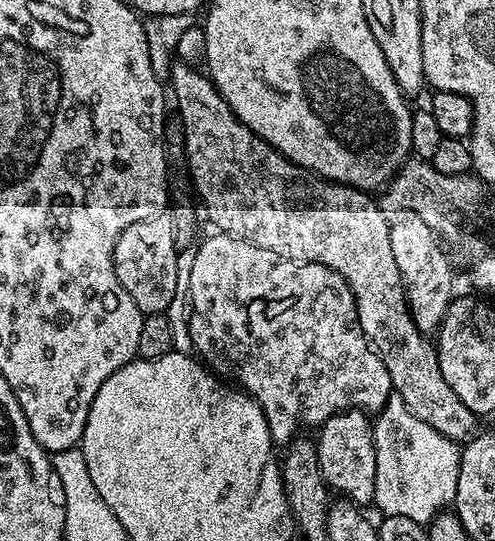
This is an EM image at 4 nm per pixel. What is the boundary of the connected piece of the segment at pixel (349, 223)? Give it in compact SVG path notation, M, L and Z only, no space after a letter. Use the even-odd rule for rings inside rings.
M183 61L172 63L169 87L171 85L175 90L175 103L179 106L177 116L184 125L185 149L194 194L199 203L203 202L203 207L215 226L212 228L241 241L261 245L261 249L273 249L273 253L286 259L298 263L320 263L341 273L355 298L361 329L381 357L385 369L389 369L392 392L421 421L433 425L437 433L458 444L470 439L477 431L477 416L467 408L465 401L461 401L461 397L457 397L457 393L453 393L453 389L449 389L445 377L441 377L436 344L432 340L430 343L427 340L430 338L419 331L413 321L411 307L407 303L407 291L401 281L401 269L397 269L393 248L389 246L391 224L388 212L382 206L379 208L368 192L322 179L320 175L306 171L304 167L298 167L296 163L286 159L263 138L254 135L231 112L231 107L220 97L219 90L210 78L202 70L194 71L193 68L195 67Z

